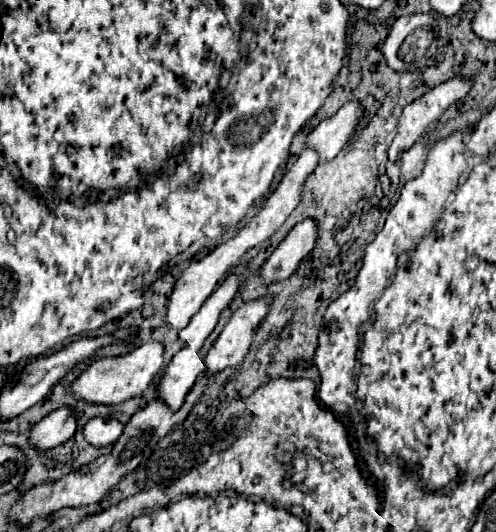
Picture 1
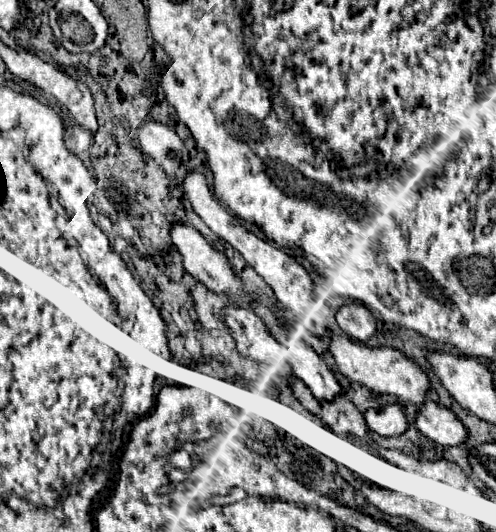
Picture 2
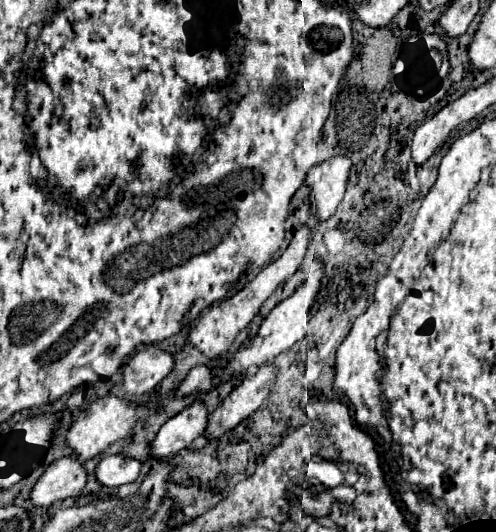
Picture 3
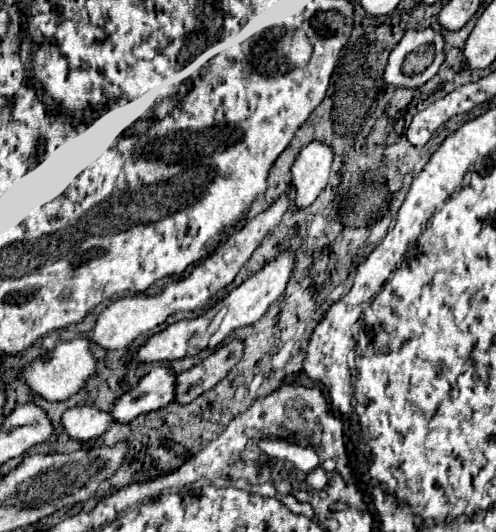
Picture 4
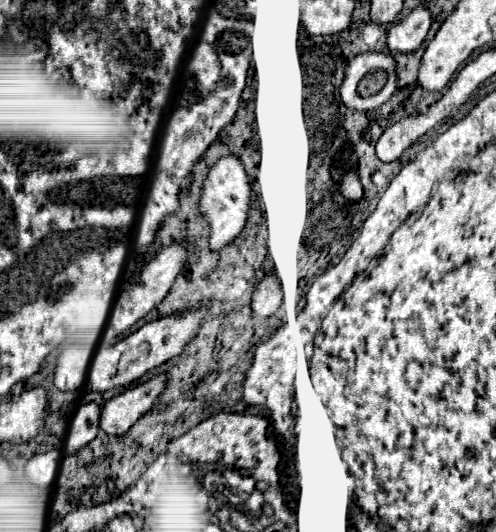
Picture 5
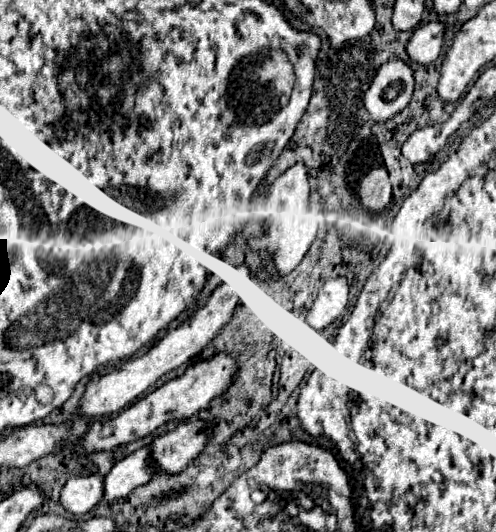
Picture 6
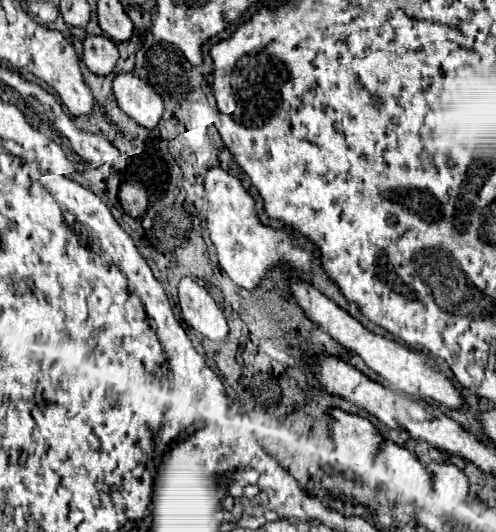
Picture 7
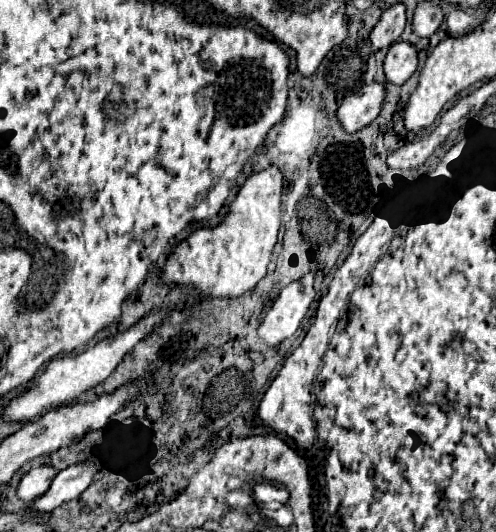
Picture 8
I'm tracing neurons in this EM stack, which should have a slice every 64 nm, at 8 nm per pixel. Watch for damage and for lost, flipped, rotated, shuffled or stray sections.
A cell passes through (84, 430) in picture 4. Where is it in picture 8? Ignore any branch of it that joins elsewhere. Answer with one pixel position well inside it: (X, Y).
(36, 483)

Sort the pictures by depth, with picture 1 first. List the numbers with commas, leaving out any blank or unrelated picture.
1, 2, 3, 4, 5, 6, 7, 8

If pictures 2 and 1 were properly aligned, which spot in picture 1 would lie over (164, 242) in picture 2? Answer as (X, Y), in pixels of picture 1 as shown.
(309, 255)

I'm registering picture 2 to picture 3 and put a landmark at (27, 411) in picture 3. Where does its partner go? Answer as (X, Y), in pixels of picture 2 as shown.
(481, 365)

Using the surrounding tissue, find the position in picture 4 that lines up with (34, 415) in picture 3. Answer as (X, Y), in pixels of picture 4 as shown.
(11, 345)

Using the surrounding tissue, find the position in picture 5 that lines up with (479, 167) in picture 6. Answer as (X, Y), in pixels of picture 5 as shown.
(453, 170)

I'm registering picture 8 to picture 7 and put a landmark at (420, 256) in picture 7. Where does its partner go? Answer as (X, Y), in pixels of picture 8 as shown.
(73, 252)

